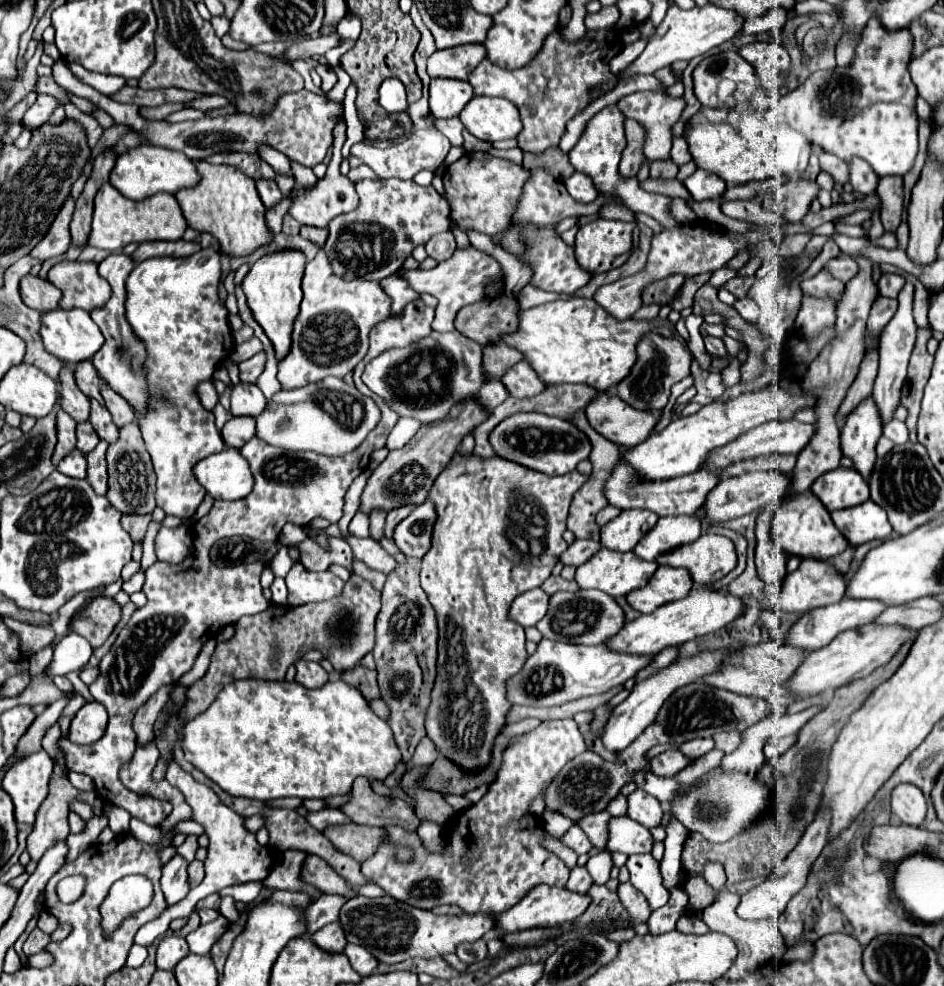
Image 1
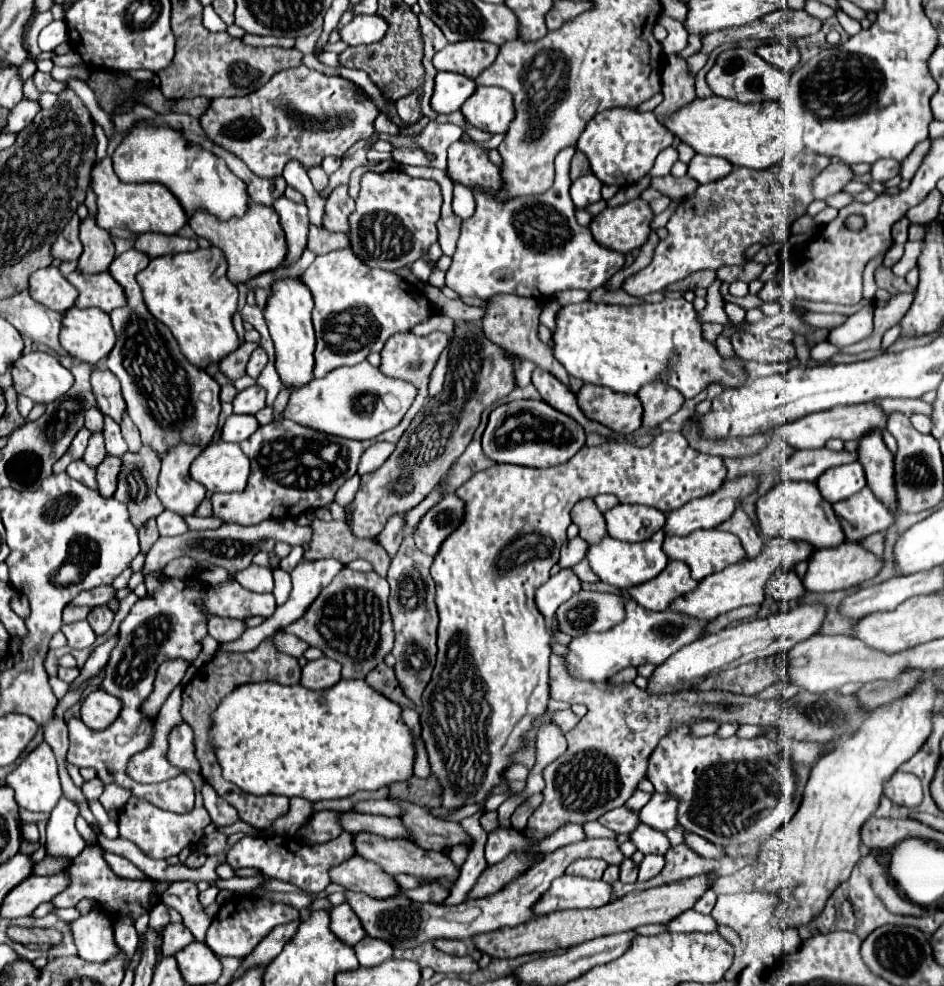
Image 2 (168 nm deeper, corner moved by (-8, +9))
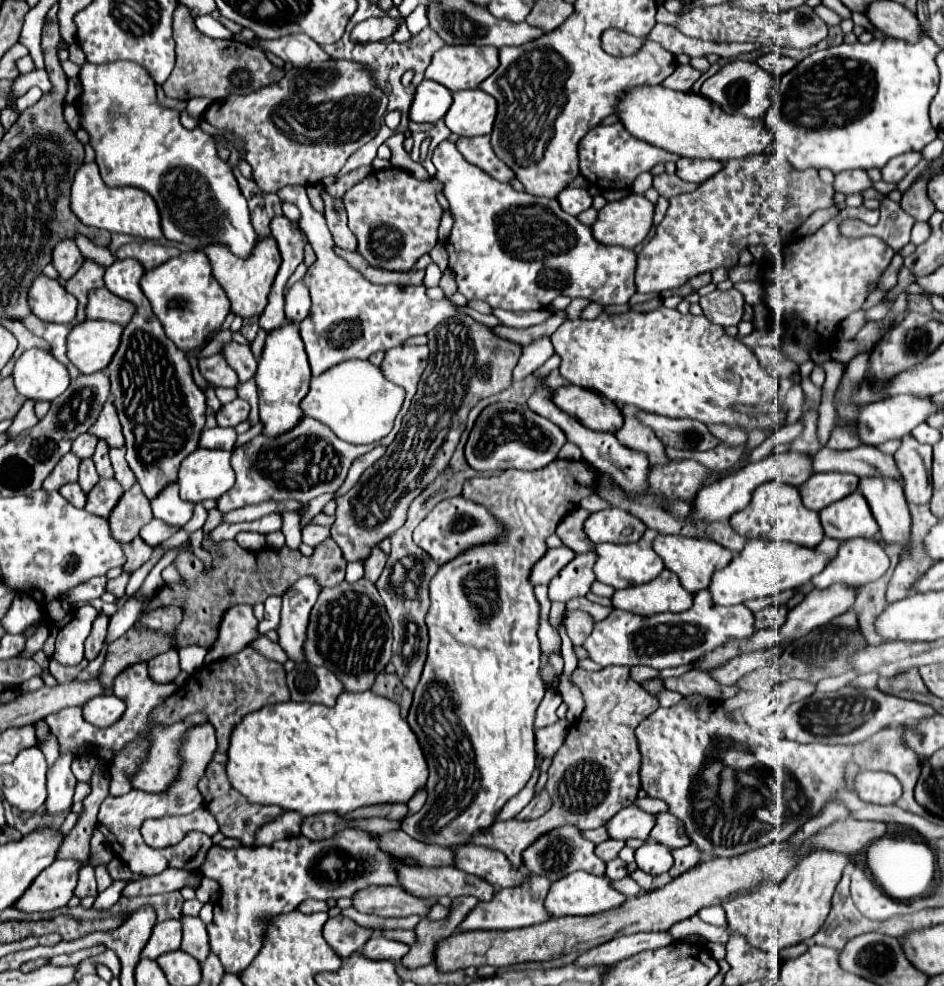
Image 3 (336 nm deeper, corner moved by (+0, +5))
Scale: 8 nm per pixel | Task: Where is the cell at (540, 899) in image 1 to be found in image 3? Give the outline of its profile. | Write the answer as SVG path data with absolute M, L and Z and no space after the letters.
M572 872L566 878L560 878L550 886L544 906L552 916L590 916L590 914L600 914L600 912L612 910L612 908L620 906L622 902L626 902L626 896L616 892L608 884L606 876L594 876L588 872Z

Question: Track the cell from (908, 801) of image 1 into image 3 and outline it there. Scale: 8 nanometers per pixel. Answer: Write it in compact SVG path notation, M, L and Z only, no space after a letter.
M864 770L854 778L854 790L870 804L896 804L902 796L902 784L894 774Z

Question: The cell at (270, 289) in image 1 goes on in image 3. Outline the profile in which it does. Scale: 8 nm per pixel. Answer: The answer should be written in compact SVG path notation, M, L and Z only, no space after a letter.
M288 320L280 328L268 332L266 346L258 360L258 370L254 378L260 394L260 420L264 422L262 432L268 436L276 436L296 426L296 420L302 418L302 410L298 404L308 394L308 384L312 378L304 342L300 338L300 328L296 322Z

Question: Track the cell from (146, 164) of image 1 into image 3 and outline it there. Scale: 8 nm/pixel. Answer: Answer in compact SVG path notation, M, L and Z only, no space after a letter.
M86 62L80 70L80 82L82 96L78 108L82 112L82 128L90 134L90 144L96 150L96 162L100 166L102 180L108 186L136 186L146 190L158 204L162 230L168 240L178 240L192 248L218 242L226 244L232 252L236 252L236 256L248 256L258 240L250 224L248 204L240 194L230 166L218 158L212 136L200 128L184 128L176 110L162 108L156 100L156 90L150 74L134 62Z

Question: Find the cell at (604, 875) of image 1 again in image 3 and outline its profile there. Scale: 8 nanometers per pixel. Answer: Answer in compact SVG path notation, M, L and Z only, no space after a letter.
M624 878L624 880L618 880L618 882L610 882L612 884L612 888L616 888L620 894L624 894L624 896L628 896L628 898L632 898L632 896L638 896L640 894L640 886L632 880L632 878Z

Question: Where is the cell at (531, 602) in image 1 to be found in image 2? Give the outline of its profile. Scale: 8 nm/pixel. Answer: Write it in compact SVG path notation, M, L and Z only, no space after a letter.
M572 568L560 570L556 576L552 576L544 586L536 590L536 604L538 610L546 616L548 622L552 622L556 610L560 604L564 604L568 598L572 598L580 590L580 578L572 572Z

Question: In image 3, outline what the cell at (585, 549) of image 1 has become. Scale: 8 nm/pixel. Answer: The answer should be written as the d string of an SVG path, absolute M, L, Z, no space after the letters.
M568 546L550 548L532 570L532 584L548 584L566 564L574 560L574 556L574 550L570 550Z

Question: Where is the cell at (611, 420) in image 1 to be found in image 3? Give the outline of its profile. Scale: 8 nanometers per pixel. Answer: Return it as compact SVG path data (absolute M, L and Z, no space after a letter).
M568 384L564 388L554 390L554 402L564 410L566 414L572 414L580 424L588 426L590 430L600 432L618 432L624 424L622 412L616 404L612 404L608 398L584 390L580 386Z

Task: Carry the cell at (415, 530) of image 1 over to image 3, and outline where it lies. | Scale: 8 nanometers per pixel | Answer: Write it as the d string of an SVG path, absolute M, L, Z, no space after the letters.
M454 496L454 498L442 500L416 526L414 544L420 546L426 554L430 554L436 564L444 564L444 562L456 558L456 554L462 554L472 544L490 542L492 538L496 538L496 534L500 534L500 526L496 526L496 522L492 522L492 516L488 514L488 510L484 510L484 506L474 504L462 496Z

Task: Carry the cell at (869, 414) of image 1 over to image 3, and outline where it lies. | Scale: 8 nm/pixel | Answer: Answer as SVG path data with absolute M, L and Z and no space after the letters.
M864 476L858 490L866 498L878 526L880 536L890 544L908 544L910 536L910 512L904 498L902 484L896 478Z

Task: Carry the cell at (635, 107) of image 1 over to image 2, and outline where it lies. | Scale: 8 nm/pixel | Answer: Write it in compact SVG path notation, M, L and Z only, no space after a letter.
M672 146L666 148L666 150L662 150L662 152L658 154L658 158L656 158L652 170L650 170L650 178L666 176L666 174L670 172L670 168L672 168L672 164L674 164L676 160L678 160L678 152L676 152Z

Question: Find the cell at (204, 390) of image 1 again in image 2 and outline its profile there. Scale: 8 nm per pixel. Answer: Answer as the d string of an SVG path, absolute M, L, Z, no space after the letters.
M132 248L116 256L110 266L112 278L124 288L128 306L110 312L112 326L116 330L116 346L106 358L106 366L122 384L126 414L138 426L142 444L152 448L162 460L164 454L180 442L200 444L202 448L212 442L214 432L218 430L220 386L198 366L190 366L190 362L180 354L172 332L152 318L150 310L144 306L136 274L146 268L148 262L150 258L144 252Z

